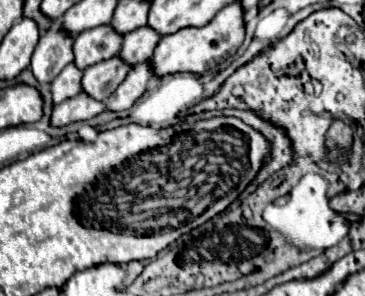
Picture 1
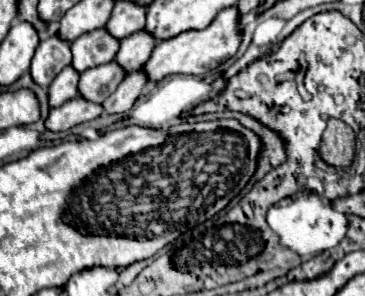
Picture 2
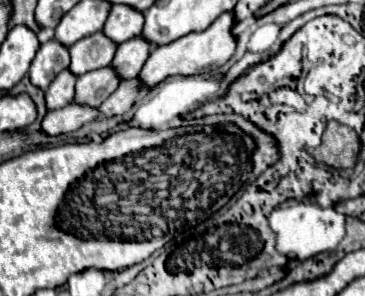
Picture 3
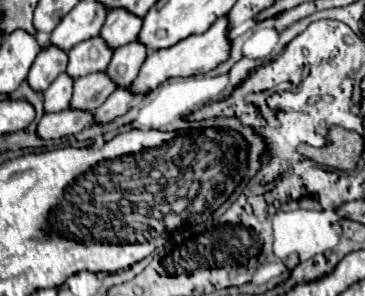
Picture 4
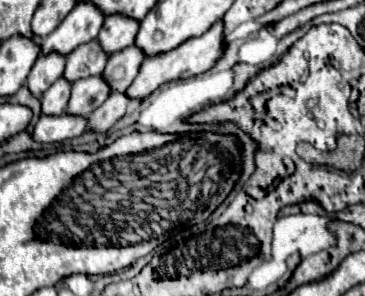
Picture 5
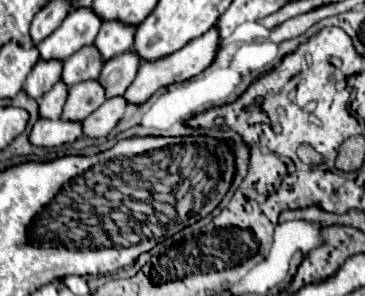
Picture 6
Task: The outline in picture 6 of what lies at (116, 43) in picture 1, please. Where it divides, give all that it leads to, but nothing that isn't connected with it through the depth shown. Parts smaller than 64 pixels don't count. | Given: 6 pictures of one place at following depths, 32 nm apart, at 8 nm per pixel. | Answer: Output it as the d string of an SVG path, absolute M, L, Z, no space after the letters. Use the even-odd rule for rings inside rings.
M88 46L88 48L80 48L80 52L76 52L76 56L70 56L64 62L64 70L62 70L62 82L70 88L74 84L86 82L86 80L96 80L96 76L100 74L100 56L96 56L96 48Z

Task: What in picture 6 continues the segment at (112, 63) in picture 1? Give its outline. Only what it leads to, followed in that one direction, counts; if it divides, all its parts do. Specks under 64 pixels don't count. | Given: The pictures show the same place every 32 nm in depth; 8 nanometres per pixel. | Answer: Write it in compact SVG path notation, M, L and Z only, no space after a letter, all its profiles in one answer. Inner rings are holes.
M88 80L88 84L76 84L68 90L68 98L64 104L62 120L82 122L104 102L104 88L96 84L96 80Z

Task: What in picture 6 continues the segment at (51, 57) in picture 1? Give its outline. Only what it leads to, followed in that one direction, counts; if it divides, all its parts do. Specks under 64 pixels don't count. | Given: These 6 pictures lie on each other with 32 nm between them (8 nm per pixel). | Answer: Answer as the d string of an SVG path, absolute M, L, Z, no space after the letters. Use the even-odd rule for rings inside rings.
M38 60L36 68L28 74L28 80L24 84L26 94L34 100L42 98L60 80L60 72L62 64L56 64L56 60L52 60L52 64L44 64L44 60Z

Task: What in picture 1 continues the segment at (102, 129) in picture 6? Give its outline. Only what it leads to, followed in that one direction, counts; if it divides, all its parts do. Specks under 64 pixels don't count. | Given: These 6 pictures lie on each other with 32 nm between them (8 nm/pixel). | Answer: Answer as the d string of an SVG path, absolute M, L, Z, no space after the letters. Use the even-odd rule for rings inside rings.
M150 62L138 64L134 70L128 72L128 76L124 78L124 82L116 88L116 92L112 92L112 96L108 96L106 100L106 110L128 110L146 90L146 84L152 80L152 70L148 68Z

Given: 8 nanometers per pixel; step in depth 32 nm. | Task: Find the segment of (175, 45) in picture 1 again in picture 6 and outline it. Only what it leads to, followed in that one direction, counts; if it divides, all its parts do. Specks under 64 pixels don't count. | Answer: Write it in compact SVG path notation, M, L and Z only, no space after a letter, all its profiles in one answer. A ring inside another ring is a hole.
M216 28L208 30L204 36L190 40L180 52L174 52L172 56L166 56L164 60L156 60L156 64L140 64L138 68L138 76L134 78L134 82L128 86L124 100L128 104L144 104L158 88L174 84L174 82L186 82L190 78L194 78L196 74L200 74L204 68L208 68L216 56L216 44L218 44L218 36L216 36Z

